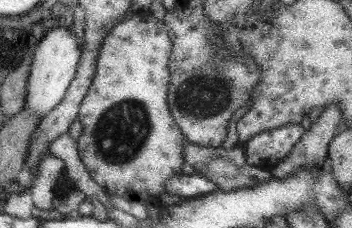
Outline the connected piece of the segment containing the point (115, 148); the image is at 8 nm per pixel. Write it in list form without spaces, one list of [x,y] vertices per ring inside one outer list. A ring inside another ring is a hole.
[[[153,16],[149,21],[125,18],[103,34],[94,59],[95,71],[91,85],[78,109],[77,121],[83,127],[76,145],[79,159],[91,180],[100,185],[106,195],[125,196],[145,204],[147,197],[159,196],[164,191],[163,183],[169,177],[181,174],[184,139],[171,118],[166,102],[169,81],[166,65],[171,48],[166,26],[153,19]]]

